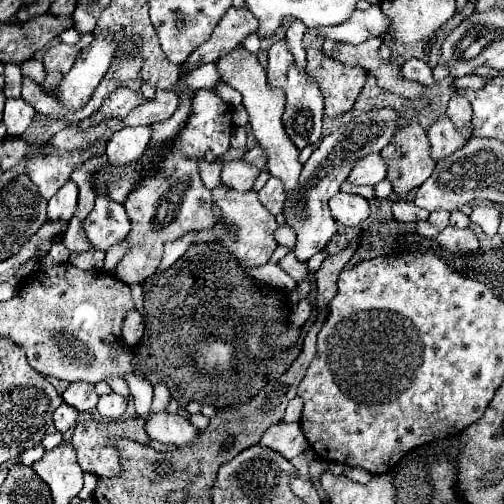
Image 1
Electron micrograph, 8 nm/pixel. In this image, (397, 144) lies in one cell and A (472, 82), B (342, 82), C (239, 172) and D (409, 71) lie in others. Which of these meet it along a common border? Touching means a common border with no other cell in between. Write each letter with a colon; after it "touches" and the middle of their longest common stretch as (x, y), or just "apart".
A: apart
B: apart
C: apart
D: apart

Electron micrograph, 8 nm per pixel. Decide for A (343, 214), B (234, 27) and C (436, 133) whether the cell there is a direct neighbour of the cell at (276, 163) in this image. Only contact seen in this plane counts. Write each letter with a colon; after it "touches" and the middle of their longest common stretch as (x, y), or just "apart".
A: apart
B: touches (227, 51)
C: apart

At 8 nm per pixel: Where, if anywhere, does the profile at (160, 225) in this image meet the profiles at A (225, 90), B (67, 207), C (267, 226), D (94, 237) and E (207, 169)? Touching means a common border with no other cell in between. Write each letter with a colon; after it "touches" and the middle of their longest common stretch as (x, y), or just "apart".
A: touches (221, 98)
B: apart
C: touches (217, 206)
D: touches (129, 220)
E: touches (201, 177)

